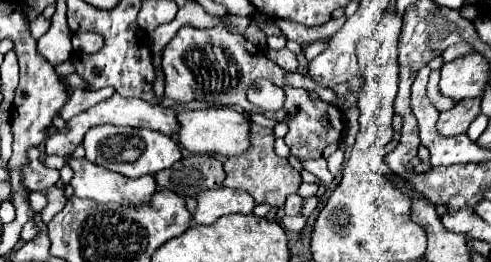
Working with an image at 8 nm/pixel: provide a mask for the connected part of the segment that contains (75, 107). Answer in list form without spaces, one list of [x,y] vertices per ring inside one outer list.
[[[113,88],[107,90],[99,90],[99,92],[85,92],[85,90],[73,90],[69,96],[69,102],[61,108],[61,118],[69,120],[77,114],[81,114],[83,110],[99,104],[101,100],[107,100],[111,94],[115,94]]]

